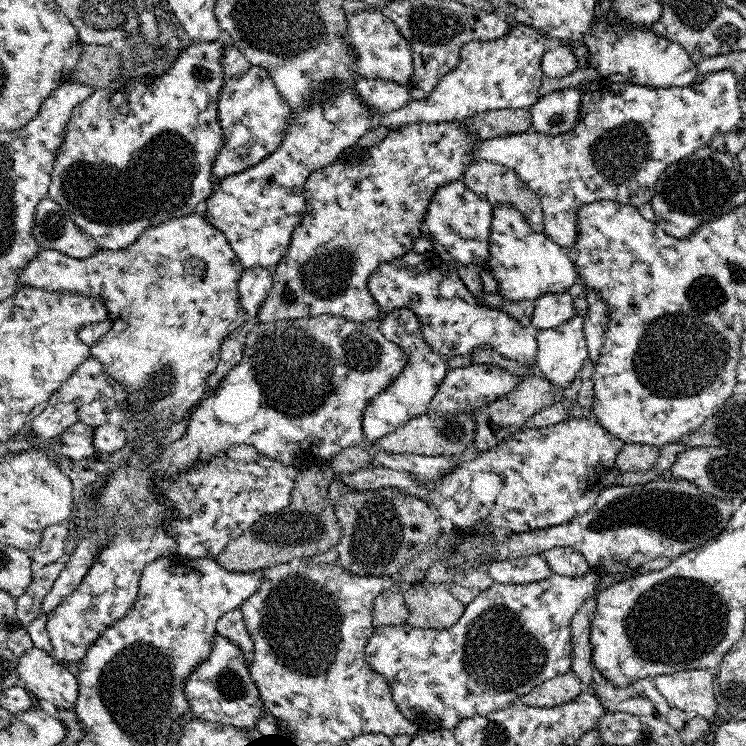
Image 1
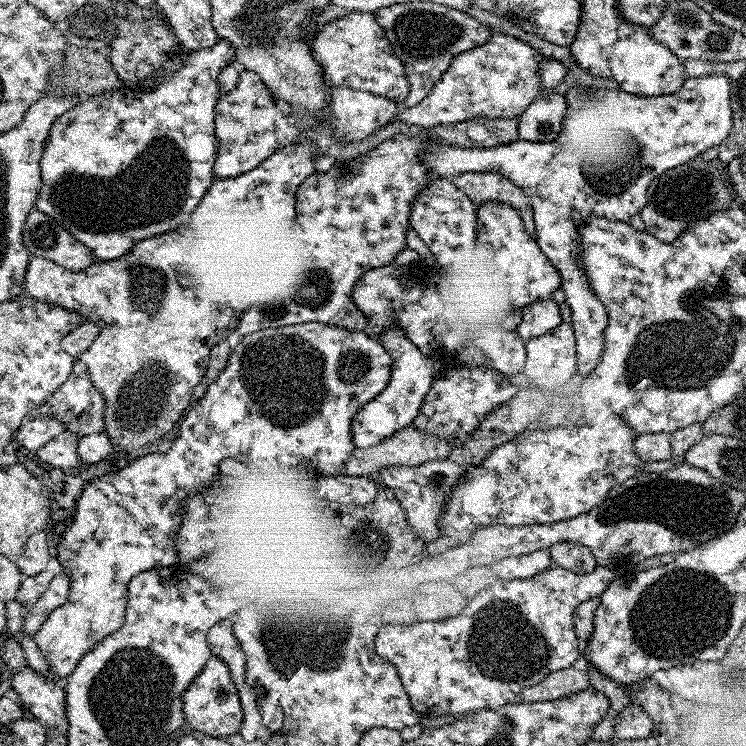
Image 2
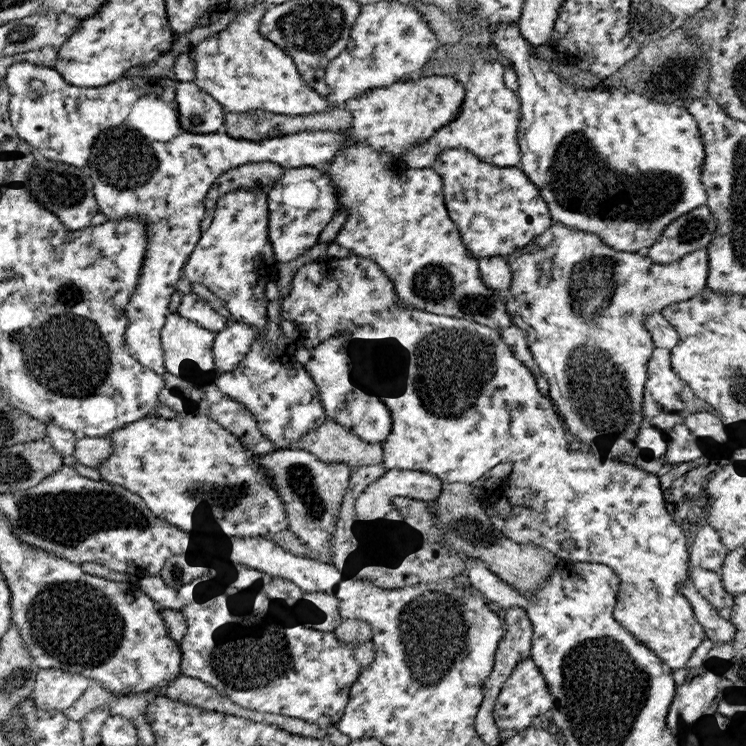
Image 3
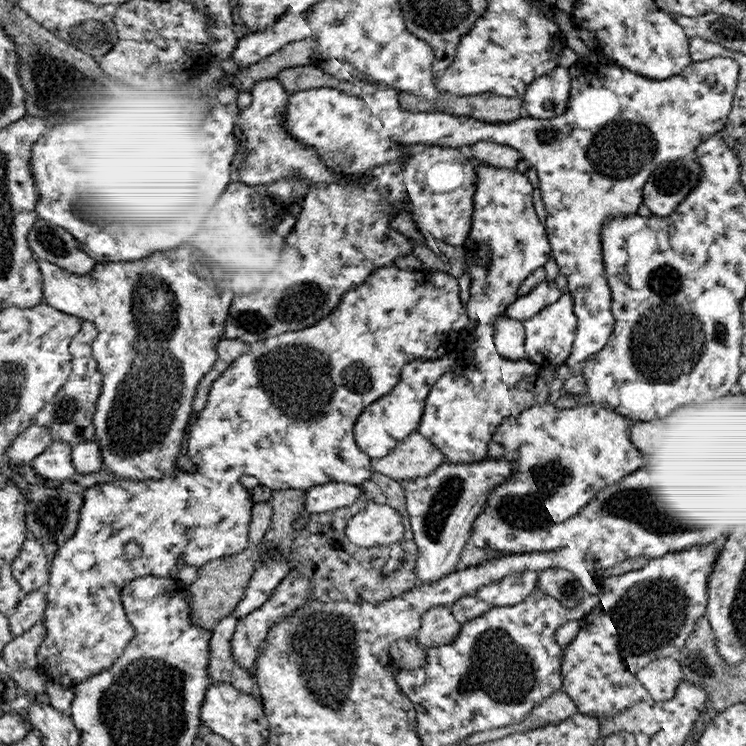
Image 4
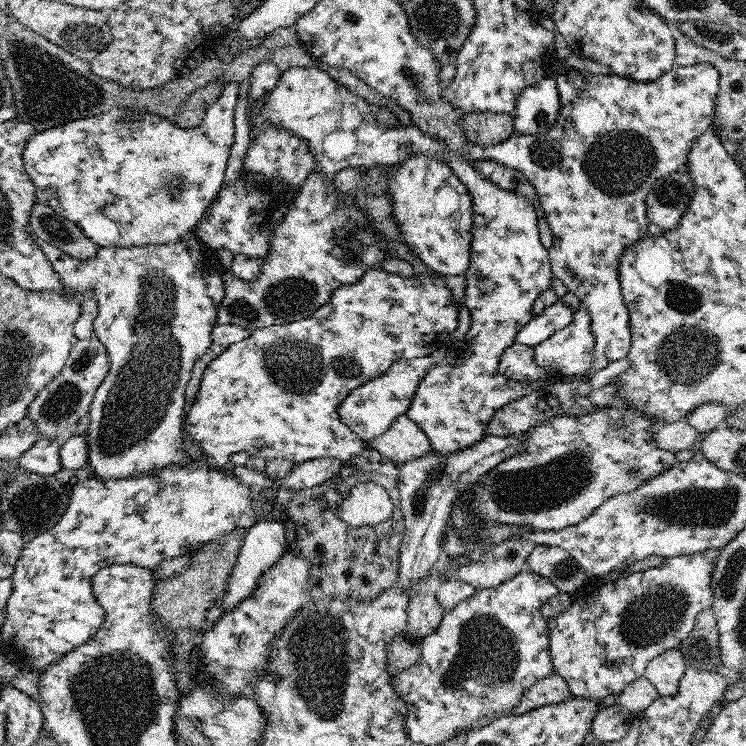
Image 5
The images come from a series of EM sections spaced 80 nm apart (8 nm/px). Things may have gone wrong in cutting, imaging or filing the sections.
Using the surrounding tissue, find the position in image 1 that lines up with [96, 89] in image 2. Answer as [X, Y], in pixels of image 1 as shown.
[104, 81]

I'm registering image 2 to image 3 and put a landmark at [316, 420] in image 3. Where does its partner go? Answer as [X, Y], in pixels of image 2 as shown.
[421, 428]

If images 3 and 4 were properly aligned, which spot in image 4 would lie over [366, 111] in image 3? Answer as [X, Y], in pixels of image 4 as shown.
[385, 95]

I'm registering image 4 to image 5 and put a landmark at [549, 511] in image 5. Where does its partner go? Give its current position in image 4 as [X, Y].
[553, 534]

